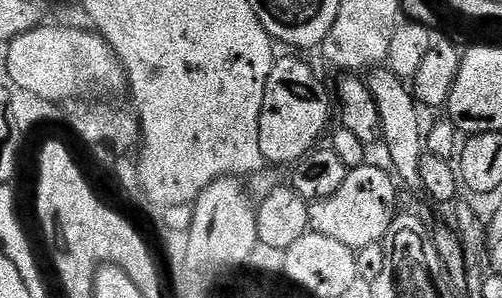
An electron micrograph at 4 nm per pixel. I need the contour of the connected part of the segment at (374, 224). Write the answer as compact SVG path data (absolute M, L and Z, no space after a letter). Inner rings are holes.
M365 163L357 169L349 169L346 183L330 195L330 199L313 201L308 207L308 224L311 232L338 239L346 243L353 251L370 247L370 243L381 243L388 233L392 218L397 216L396 187L397 182L387 168L379 169L373 163Z

